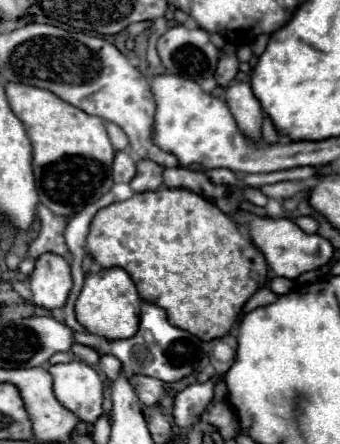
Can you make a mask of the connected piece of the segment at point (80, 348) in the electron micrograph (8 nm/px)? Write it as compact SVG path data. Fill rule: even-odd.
M74 343L72 353L76 353L84 363L88 363L88 365L92 365L92 367L96 367L98 361L100 361L100 355L98 355L94 349L84 347L84 345L78 345L78 343Z

